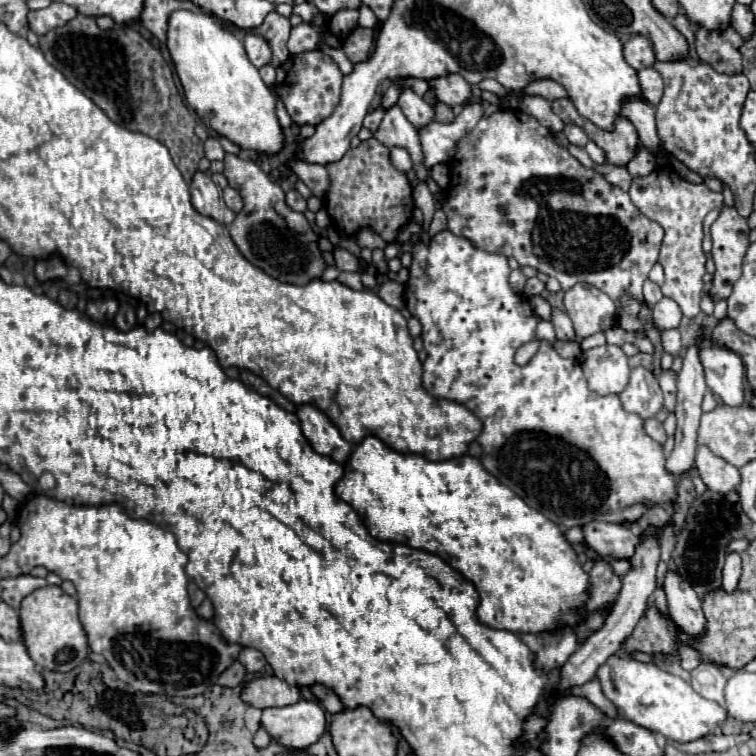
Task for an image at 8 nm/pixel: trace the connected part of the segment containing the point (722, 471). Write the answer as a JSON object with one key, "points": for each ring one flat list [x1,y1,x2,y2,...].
{"points":[[700,445,696,451,696,471,704,485,716,493,728,493,738,487,740,473,734,465,714,455,706,445]]}

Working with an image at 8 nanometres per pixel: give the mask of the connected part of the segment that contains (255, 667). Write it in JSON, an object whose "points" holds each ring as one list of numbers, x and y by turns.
{"points":[[242,649,240,653,240,663,250,671,250,673,256,673,264,667,264,655,256,649]]}

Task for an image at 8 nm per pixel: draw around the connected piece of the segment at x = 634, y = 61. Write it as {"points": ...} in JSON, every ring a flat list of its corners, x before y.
{"points":[[632,35,624,43,624,59,628,61,628,65,632,65,632,69,640,71,656,63,656,51,644,35]]}

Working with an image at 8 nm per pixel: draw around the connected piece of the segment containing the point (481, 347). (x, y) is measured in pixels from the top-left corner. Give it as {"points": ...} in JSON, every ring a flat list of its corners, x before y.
{"points":[[448,229,434,235,430,239,430,243,418,241,412,247,410,279,406,283,406,307,422,323,422,341,424,341,424,351,428,353,428,357,424,361,424,377,422,377,424,389,438,399,448,399,448,401,456,401,460,405,466,405,482,421,484,429,482,429,482,435,478,437,478,443,482,447,482,459,480,461,482,461,484,469,488,473,492,473,502,485,508,485,526,505,540,509,540,513,544,513,550,521,556,521,556,525,560,525,562,529,586,525,594,519,610,521,610,523,622,523,626,519,636,521,648,505,662,505,662,507,670,505,676,499,676,477,664,469,664,463,666,463,664,451,656,441,652,441,644,433,642,419,634,413,624,411,618,395,604,395,602,397,602,395,590,391,586,377,580,369,580,363,576,359,562,359,548,341,540,341,540,349,536,353,536,357,530,359,528,365,520,367,520,365,514,363,516,349,522,347,524,343,532,341,532,339,536,339,536,325,540,323,540,319,532,311,528,299,524,295,516,293,510,287,508,279,510,279,510,267,508,267,508,261,506,261,504,255,488,253,488,251,472,245,472,241,468,241,466,237,458,237,458,235,450,233]]}

